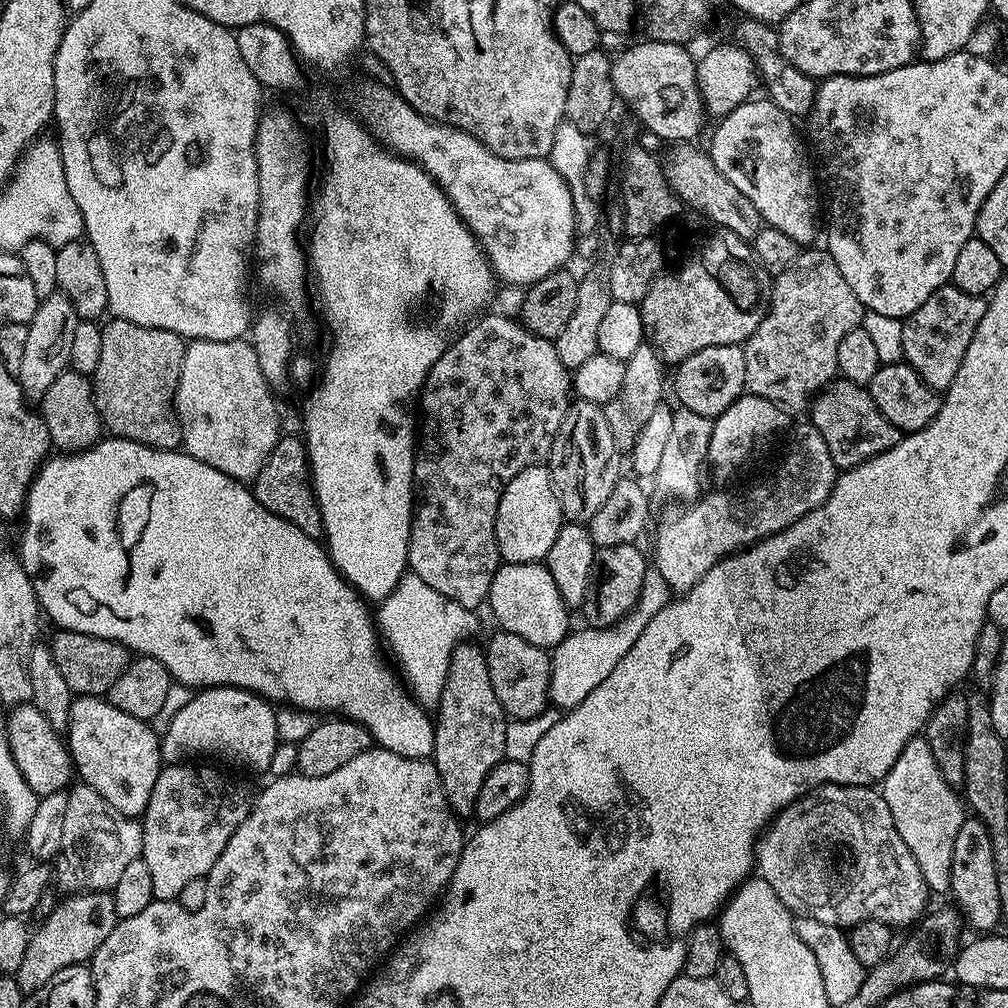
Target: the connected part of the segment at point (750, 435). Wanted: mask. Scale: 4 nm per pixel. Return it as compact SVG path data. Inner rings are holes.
M745 394L740 396L721 414L715 417L710 446L708 447L707 467L712 468L712 476L716 480L728 480L748 460L748 455L755 450L756 444L771 438L788 424L789 413L780 405L770 402L761 396Z

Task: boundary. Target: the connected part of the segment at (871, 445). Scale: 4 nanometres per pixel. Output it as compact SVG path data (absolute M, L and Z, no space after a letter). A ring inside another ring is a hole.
M843 378L833 379L831 384L816 393L810 405L811 412L811 427L822 434L826 447L830 449L830 458L834 458L837 469L840 470L858 466L890 450L902 439L900 429L882 418L882 410L874 406L874 398L870 398L867 387Z

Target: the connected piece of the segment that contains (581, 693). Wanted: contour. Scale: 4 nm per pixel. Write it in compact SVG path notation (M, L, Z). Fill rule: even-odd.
M650 570L644 579L642 594L638 602L628 611L617 624L609 628L593 628L583 626L577 630L569 631L562 643L551 649L552 673L550 674L550 686L548 687L548 698L553 705L557 704L560 710L571 710L577 708L590 694L590 690L595 690L601 682L606 682L610 670L626 658L626 653L630 651L630 646L642 638L642 630L650 623L650 618L658 614L669 602L670 589L668 583L662 578L662 574L655 570Z

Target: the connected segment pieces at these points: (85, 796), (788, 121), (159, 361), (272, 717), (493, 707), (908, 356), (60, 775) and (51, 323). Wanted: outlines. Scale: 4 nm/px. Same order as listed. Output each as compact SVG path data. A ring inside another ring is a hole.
M71 785L66 802L66 823L62 829L62 846L54 858L54 880L61 893L111 892L129 862L141 859L144 847L141 821L112 811L102 794L90 785Z
M749 98L743 104L739 104L727 116L719 121L720 124L716 128L716 133L712 136L712 148L710 147L710 155L714 166L718 166L718 170L722 174L726 174L726 179L734 182L734 186L738 186L738 190L742 190L742 194L746 194L746 198L750 198L750 202L754 202L754 210L758 210L761 221L769 228L777 228L782 230L782 234L790 234L790 238L794 238L797 246L808 246L813 243L812 240L816 236L816 188L818 192L818 184L812 181L812 172L814 176L814 168L808 165L808 156L804 153L804 148L800 145L800 136L796 133L793 117L786 115L782 110L778 110L778 106L774 106L772 101L767 98Z
M112 318L109 321L109 324L105 323L102 328L102 358L98 358L98 366L90 373L92 397L100 415L101 425L107 431L109 428L113 437L121 440L133 440L151 448L179 449L180 424L176 421L174 401L186 347L184 337L170 330L138 326L129 320Z
M217 686L197 691L190 702L180 704L177 709L168 729L162 732L160 755L165 761L175 761L179 752L205 752L208 756L221 756L262 774L268 772L270 758L274 758L278 743L276 708L263 696L245 688Z
M465 642L459 645L450 658L450 670L446 674L446 686L442 686L440 703L435 705L434 708L436 733L434 734L434 750L430 757L432 763L435 764L436 769L438 770L438 774L442 778L442 790L446 790L446 798L450 802L452 811L460 818L465 818L464 816L471 817L473 815L478 800L478 790L482 790L482 782L486 780L486 774L490 774L490 770L492 770L494 766L498 766L500 760L505 759L507 752L504 751L508 748L508 724L510 725L509 717L505 716L504 711L502 710L502 702L498 702L498 694L494 694L494 686L490 686L490 670L488 669L488 663L484 657L484 648L480 646L475 648L474 645L475 643L472 642Z
M949 282L940 288L914 314L904 320L902 326L902 350L904 360L938 393L943 393L954 382L954 374L958 374L958 366L962 366L962 358L966 358L966 346L974 338L974 330L978 330L978 322L988 309L988 300L983 296L966 294L966 290L958 290Z
M30 702L17 705L6 717L8 726L8 745L10 754L30 790L34 790L36 797L46 794L63 792L73 783L74 765L72 755L68 753L67 743L61 733L42 715L42 710L35 708Z
M54 291L37 303L34 318L28 324L22 362L14 374L24 392L25 400L40 401L46 394L46 390L50 390L54 378L58 378L58 374L69 371L70 346L74 343L76 323L78 323L76 311L65 292Z

